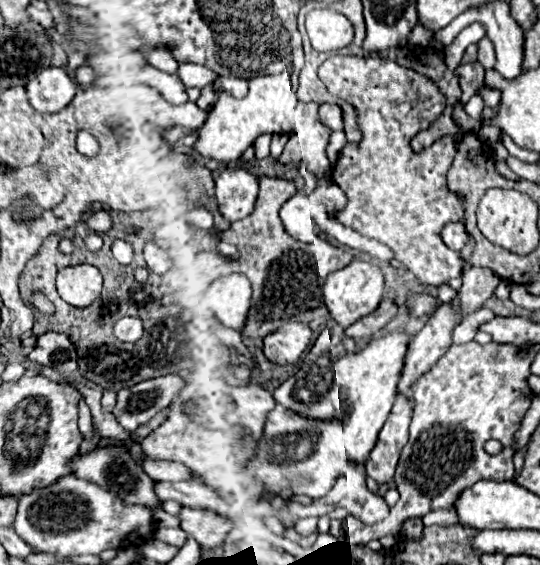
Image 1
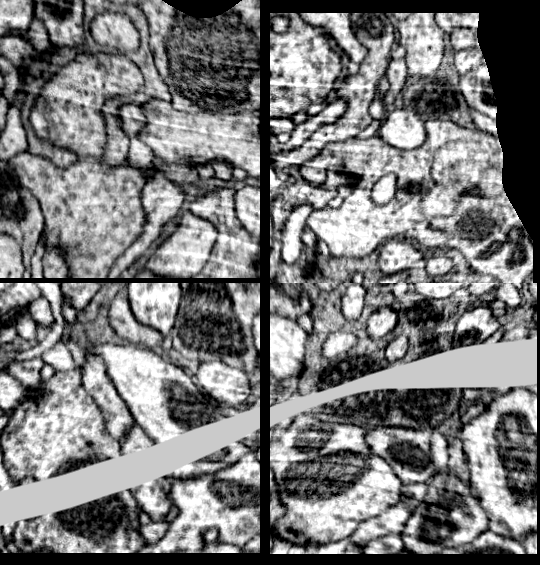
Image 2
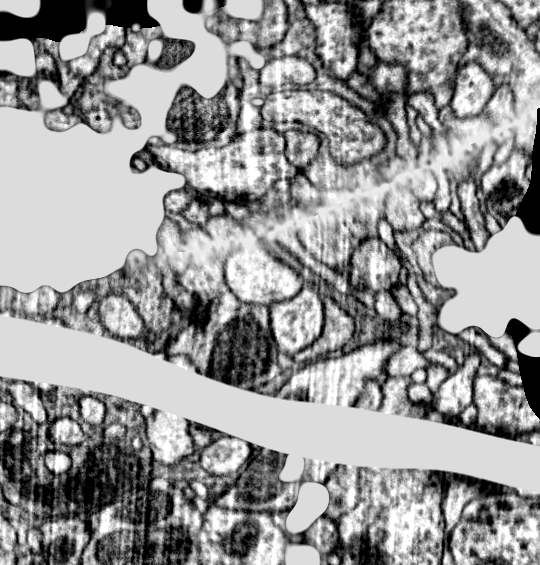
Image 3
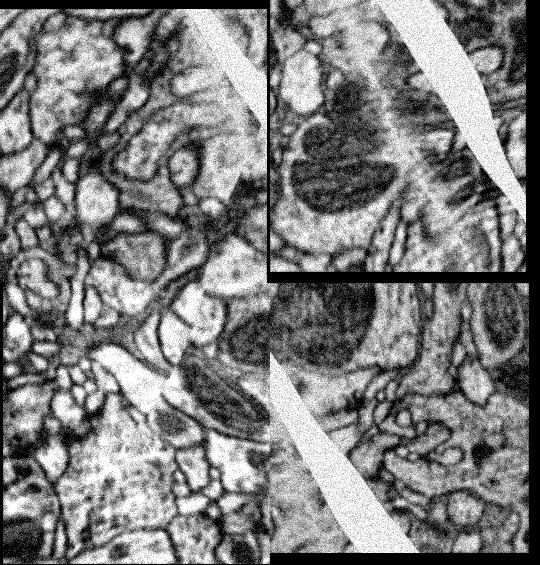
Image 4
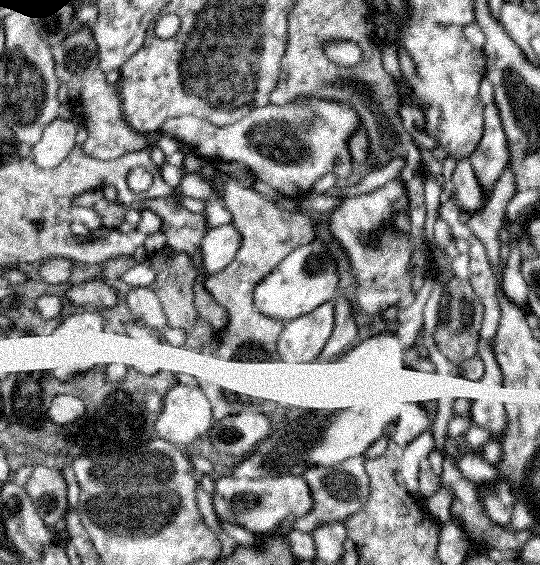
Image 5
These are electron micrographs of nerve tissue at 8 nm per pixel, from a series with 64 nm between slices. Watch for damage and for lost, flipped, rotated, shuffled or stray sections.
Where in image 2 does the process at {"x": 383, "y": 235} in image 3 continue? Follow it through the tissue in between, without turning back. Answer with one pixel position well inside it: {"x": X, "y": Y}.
{"x": 51, "y": 289}

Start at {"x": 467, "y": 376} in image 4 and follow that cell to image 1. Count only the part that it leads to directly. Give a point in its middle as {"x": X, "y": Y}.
{"x": 53, "y": 88}

